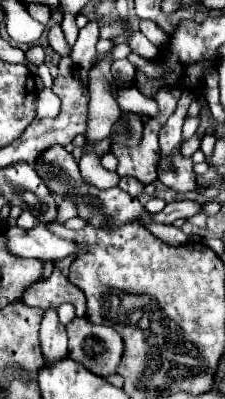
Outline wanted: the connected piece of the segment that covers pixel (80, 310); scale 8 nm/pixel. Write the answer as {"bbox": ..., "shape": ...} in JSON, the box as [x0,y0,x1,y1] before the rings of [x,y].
{"bbox":[23,268,85,316],"shape":[[[53,268],[49,278],[41,278],[29,288],[25,288],[23,298],[27,306],[37,308],[59,308],[63,302],[69,302],[77,308],[77,316],[85,316],[85,296],[79,288],[75,288],[59,268]]]}

